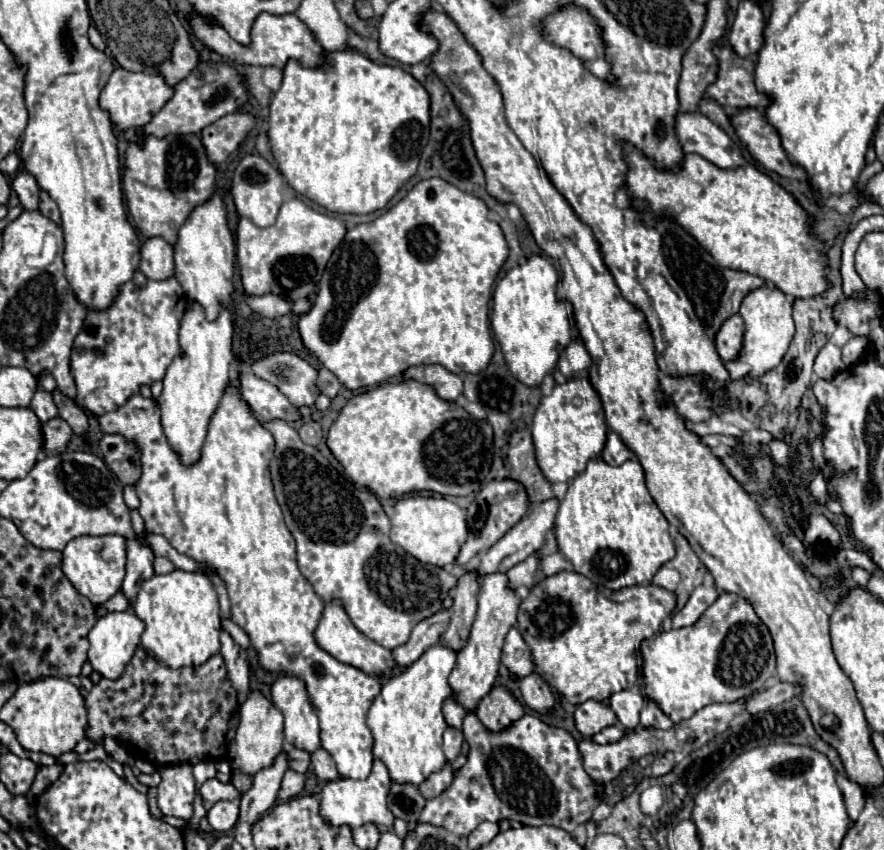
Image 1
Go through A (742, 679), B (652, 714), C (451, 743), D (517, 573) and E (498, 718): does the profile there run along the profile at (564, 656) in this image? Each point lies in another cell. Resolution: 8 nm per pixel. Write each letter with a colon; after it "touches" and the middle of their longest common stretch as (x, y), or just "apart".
A: touches (641, 656)
B: apart
C: apart
D: touches (534, 585)
E: apart

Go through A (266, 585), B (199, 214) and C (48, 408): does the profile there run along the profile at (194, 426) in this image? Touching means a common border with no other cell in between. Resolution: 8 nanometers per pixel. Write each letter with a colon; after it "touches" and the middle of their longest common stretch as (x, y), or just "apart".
A: touches (206, 431)
B: touches (205, 314)
C: apart

